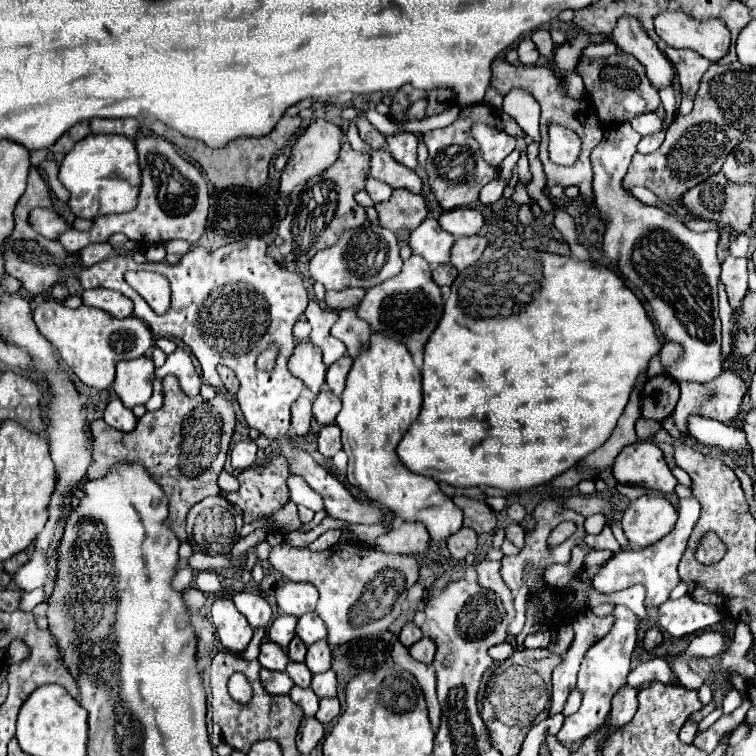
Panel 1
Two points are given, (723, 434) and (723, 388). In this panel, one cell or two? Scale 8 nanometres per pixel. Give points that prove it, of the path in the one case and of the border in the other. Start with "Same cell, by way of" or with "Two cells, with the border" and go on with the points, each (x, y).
Two cells, with the border (688, 436), (688, 420), (689, 417), (692, 416), (699, 416), (705, 419), (715, 420), (730, 426), (741, 425)

